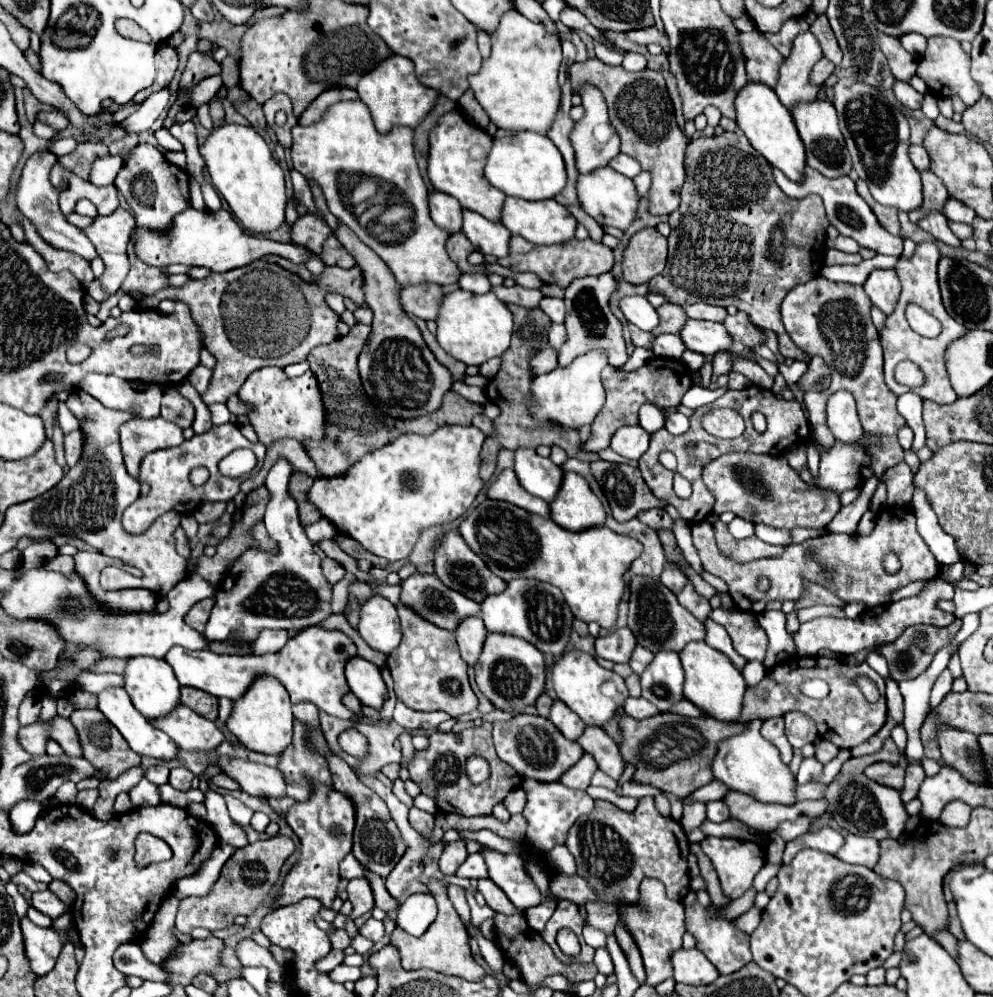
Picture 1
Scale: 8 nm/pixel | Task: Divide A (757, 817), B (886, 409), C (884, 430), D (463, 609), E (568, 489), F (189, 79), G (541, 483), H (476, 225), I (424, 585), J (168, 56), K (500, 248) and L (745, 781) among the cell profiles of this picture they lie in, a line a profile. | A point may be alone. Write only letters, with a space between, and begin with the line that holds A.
A
B C
D I
E
F
G
H K
J
L

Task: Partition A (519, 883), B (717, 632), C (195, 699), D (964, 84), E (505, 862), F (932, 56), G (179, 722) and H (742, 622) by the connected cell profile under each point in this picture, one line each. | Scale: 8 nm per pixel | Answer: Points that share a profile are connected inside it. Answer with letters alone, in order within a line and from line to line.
A E
B
C
D F
G
H

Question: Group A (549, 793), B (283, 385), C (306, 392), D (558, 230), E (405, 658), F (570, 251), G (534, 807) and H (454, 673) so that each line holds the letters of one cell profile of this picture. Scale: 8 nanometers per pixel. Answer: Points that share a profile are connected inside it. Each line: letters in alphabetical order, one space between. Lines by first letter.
A G
B C
D
E H
F

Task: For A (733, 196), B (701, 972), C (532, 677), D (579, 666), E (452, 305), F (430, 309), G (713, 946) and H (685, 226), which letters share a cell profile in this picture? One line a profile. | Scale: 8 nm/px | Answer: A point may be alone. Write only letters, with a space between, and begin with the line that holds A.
A H
B
C
D
E
F
G

